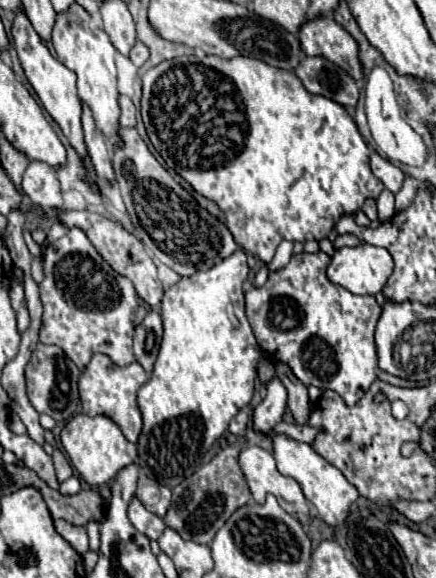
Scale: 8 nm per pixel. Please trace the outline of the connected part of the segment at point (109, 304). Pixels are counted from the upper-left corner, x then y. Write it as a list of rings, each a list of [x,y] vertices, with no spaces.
[[[71,228],[63,238],[49,244],[45,250],[45,280],[39,284],[41,300],[43,300],[43,328],[41,342],[55,344],[65,350],[65,354],[83,370],[89,358],[97,352],[107,354],[117,366],[127,366],[135,360],[133,356],[133,328],[135,328],[135,312],[139,308],[139,296],[129,278],[117,274],[93,248],[83,230]]]

